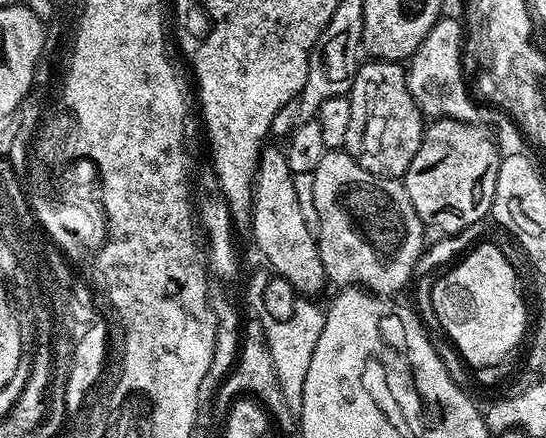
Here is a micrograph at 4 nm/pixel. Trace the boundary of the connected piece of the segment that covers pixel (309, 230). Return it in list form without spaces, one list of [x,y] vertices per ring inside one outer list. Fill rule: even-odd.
[[[263,148],[261,157],[258,158],[258,174],[254,176],[254,202],[250,212],[249,232],[254,232],[254,245],[262,252],[262,257],[267,266],[277,276],[288,279],[299,295],[318,295],[322,288],[327,288],[324,263],[320,263],[320,251],[315,230],[304,219],[300,211],[300,202],[296,200],[296,187],[294,186],[294,173],[288,167],[285,148]]]

